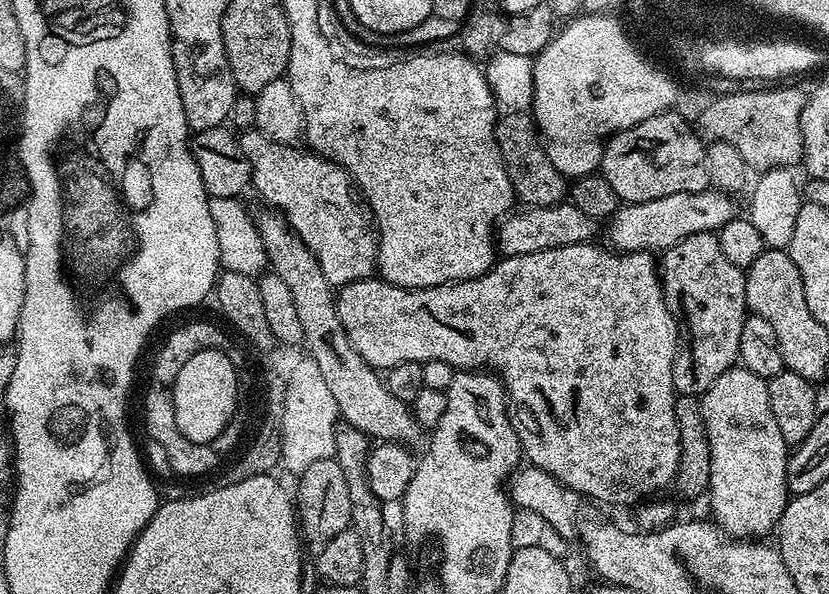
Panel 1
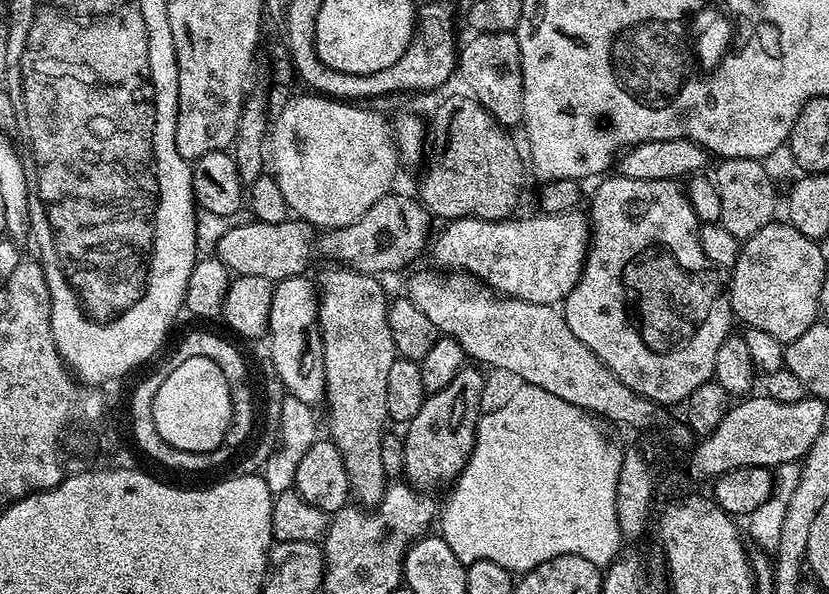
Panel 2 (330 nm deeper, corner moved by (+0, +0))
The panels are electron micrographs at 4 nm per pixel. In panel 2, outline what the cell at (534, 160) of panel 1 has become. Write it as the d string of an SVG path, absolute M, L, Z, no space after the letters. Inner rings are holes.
M463 94L464 96L448 96L436 108L436 113L432 116L432 124L430 120L430 151L426 156L426 164L428 160L428 173L420 180L420 192L418 191L418 199L433 217L439 218L441 221L447 222L450 220L461 220L469 216L470 218L478 218L479 220L507 220L513 215L512 212L516 208L516 203L520 200L520 191L524 188L524 168L526 172L526 160L520 152L516 149L516 144L507 136L505 129L496 119L486 111L484 107L476 101L471 94Z

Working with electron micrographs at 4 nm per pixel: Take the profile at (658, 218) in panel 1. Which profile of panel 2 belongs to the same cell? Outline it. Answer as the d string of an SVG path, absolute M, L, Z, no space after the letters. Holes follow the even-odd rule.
M580 210L535 215L529 220L479 220L467 216L447 221L431 241L430 256L432 252L437 269L468 273L501 297L559 305L576 288L584 269L590 220Z

